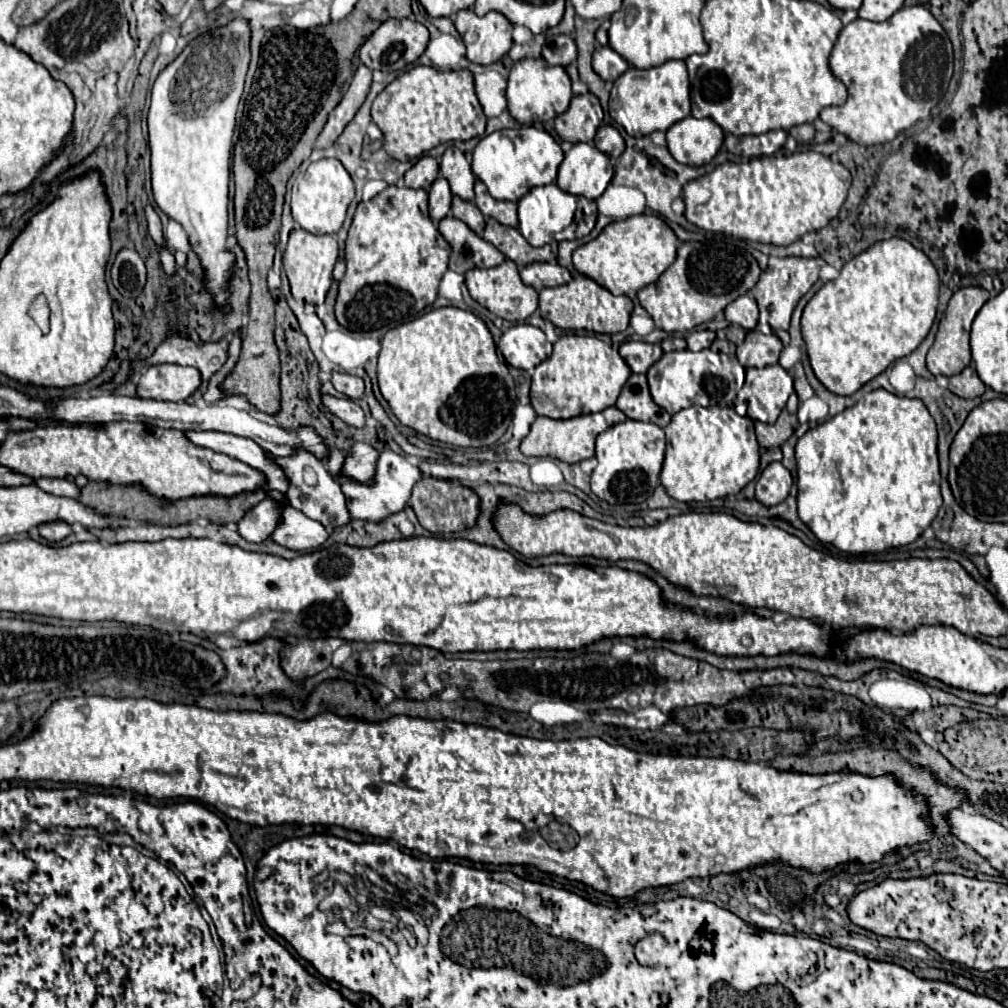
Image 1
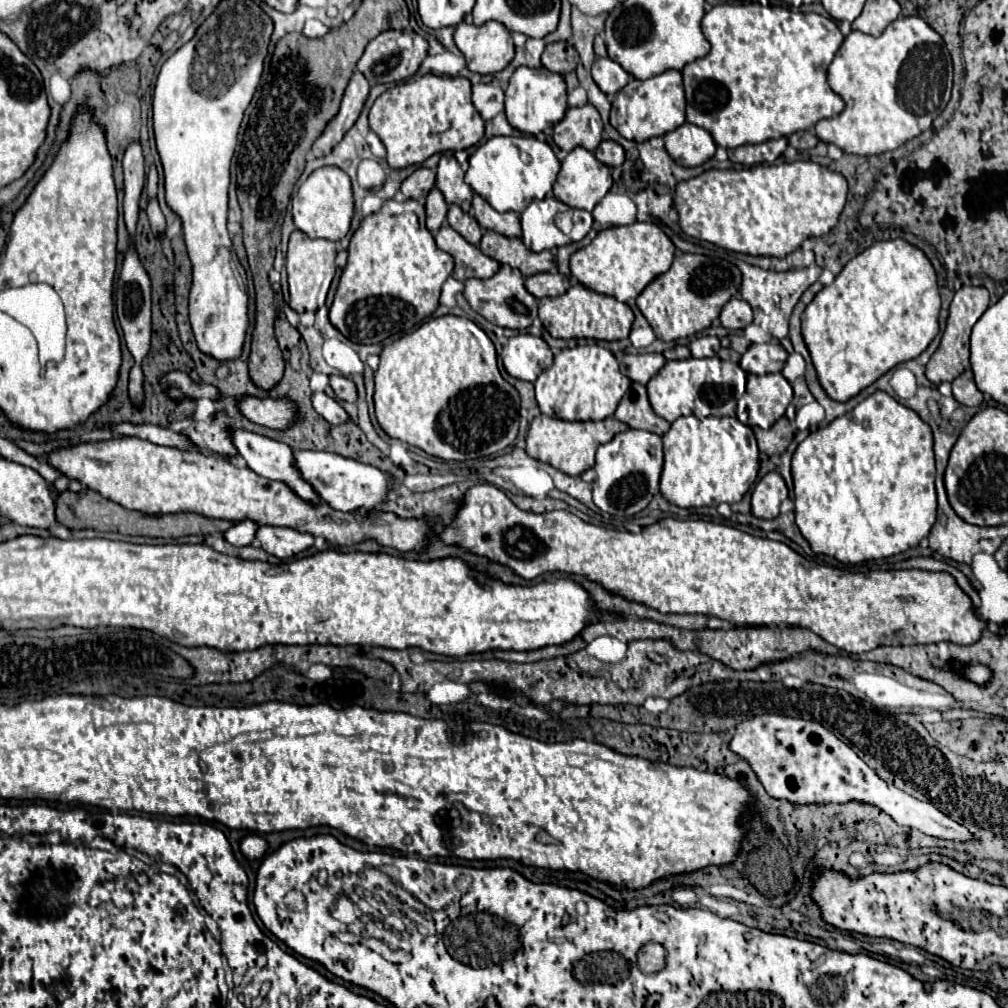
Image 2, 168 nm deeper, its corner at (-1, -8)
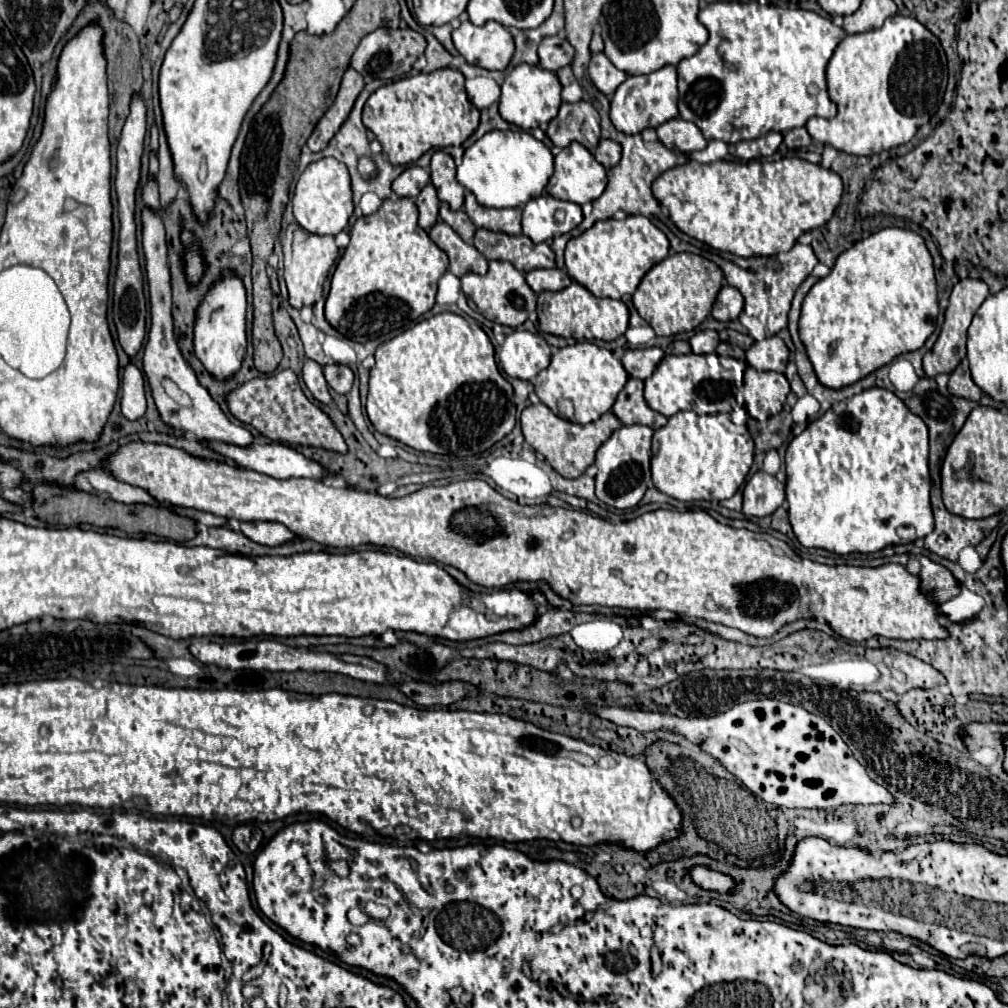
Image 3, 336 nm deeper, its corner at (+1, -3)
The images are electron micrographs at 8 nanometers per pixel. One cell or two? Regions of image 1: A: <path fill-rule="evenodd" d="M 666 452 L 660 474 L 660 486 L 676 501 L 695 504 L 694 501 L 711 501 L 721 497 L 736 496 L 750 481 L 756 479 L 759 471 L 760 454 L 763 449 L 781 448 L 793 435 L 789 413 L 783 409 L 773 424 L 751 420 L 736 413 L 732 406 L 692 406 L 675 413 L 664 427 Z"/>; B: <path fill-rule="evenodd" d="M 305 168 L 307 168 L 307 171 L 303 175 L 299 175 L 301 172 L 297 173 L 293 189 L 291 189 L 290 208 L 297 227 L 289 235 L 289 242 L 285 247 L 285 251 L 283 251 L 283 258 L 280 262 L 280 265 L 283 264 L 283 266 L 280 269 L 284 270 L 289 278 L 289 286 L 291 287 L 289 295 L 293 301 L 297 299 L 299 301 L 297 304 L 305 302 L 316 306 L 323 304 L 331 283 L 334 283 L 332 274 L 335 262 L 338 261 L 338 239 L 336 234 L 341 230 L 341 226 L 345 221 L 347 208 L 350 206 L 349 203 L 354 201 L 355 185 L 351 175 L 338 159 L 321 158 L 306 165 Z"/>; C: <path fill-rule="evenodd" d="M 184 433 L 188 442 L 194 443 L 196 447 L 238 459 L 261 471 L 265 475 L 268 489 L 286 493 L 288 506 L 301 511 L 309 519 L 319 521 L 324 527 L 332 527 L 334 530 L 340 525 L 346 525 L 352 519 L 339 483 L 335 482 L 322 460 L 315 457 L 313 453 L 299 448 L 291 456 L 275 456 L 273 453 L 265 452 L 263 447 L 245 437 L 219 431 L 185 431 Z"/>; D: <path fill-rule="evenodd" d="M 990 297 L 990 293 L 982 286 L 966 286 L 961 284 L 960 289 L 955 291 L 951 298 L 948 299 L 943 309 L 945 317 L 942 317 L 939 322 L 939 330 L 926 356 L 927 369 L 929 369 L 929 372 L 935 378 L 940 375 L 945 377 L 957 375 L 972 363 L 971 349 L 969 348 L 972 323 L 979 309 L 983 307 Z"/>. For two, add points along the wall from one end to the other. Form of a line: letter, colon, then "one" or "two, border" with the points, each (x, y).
A: two, border (754, 420), (753, 430), (761, 450)
B: two, border (297, 227), (299, 226), (315, 234), (335, 234)
C: two, border (266, 452), (265, 454), (282, 471), (287, 483), (286, 492)
D: one

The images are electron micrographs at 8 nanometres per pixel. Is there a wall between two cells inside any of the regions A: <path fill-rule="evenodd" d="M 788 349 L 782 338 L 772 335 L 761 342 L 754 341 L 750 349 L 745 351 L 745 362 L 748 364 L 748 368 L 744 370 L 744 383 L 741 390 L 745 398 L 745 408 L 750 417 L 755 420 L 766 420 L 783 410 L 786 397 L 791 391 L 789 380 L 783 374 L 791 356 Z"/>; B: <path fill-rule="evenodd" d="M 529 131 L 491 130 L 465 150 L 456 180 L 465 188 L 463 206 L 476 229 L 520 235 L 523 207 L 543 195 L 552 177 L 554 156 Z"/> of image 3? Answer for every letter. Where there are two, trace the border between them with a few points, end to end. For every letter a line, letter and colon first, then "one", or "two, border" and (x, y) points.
A: two, border (748, 365), (759, 370), (772, 370), (782, 373)
B: two, border (465, 191), (468, 190), (480, 204), (488, 207), (522, 207)

